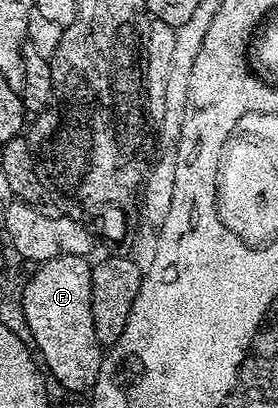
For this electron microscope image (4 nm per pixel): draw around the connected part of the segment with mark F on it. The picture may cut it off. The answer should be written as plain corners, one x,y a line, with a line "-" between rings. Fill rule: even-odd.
57,257
51,261
40,263
35,273
27,280
27,285
21,291
25,322
29,322
31,340
34,347
39,347
38,355
43,355
42,363
47,363
46,371
51,371
50,379
68,388
71,392
83,392
94,388
97,374
101,370
101,362
105,355
104,345
97,338
97,330
93,330
93,306
91,305
91,269
92,265
84,257

